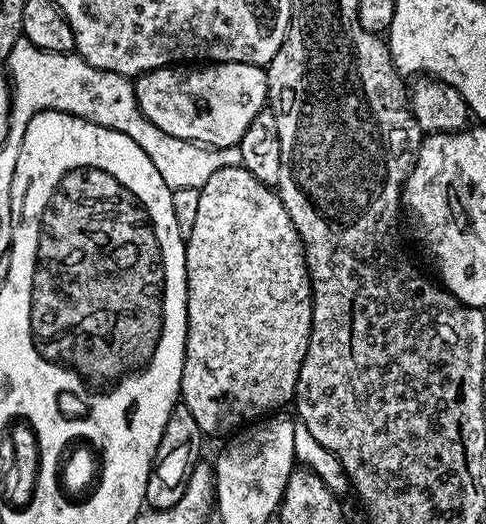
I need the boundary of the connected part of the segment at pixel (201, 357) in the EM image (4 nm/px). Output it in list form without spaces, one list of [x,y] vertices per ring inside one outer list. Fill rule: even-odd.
[[[239,166],[221,167],[219,171],[209,176],[204,185],[198,188],[199,198],[197,206],[197,220],[195,220],[193,231],[185,239],[187,246],[187,346],[185,347],[185,359],[183,360],[183,374],[181,375],[181,403],[185,407],[189,407],[189,411],[193,414],[193,419],[197,419],[197,427],[201,427],[204,435],[211,433],[227,433],[238,430],[240,427],[246,426],[248,423],[258,421],[260,417],[268,416],[276,411],[284,408],[283,404],[290,402],[295,396],[295,388],[297,387],[297,375],[301,371],[301,363],[305,359],[305,351],[309,343],[309,335],[311,334],[311,280],[307,274],[307,264],[305,263],[305,255],[303,254],[303,244],[299,238],[297,227],[293,223],[293,219],[289,219],[289,211],[285,211],[285,203],[279,197],[278,192],[272,186],[261,183],[261,179],[255,179],[253,175],[249,175],[249,171]]]

